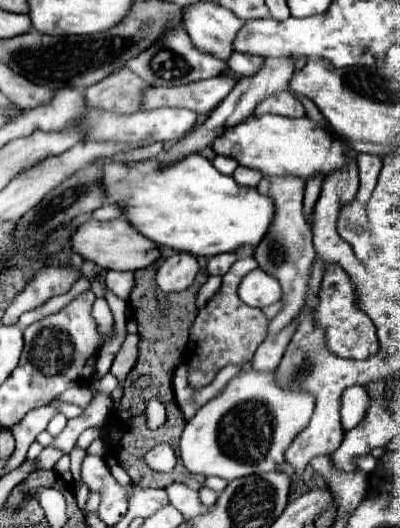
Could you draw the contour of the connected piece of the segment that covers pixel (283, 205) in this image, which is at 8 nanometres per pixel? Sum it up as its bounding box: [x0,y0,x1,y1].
[255,177,315,335]

